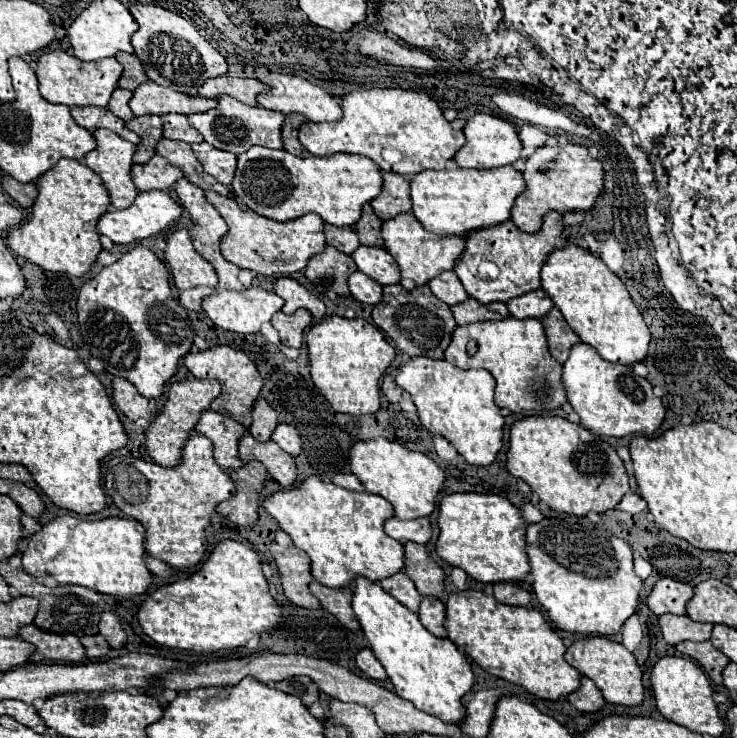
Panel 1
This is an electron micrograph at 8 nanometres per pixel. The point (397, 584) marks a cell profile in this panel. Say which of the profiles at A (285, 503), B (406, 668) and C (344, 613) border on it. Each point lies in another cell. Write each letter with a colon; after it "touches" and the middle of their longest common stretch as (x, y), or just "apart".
A: touches (390, 576)
B: touches (396, 600)
C: apart

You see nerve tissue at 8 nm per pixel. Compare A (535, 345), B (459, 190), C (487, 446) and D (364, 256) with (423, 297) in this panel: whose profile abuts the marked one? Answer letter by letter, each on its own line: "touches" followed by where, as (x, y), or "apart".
A: touches (450, 342)
B: apart
C: touches (426, 356)
D: touches (391, 283)

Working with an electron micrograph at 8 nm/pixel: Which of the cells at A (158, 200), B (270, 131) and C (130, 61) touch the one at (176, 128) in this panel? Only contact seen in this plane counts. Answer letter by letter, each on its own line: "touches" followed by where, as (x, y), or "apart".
A: apart
B: touches (195, 128)
C: apart

